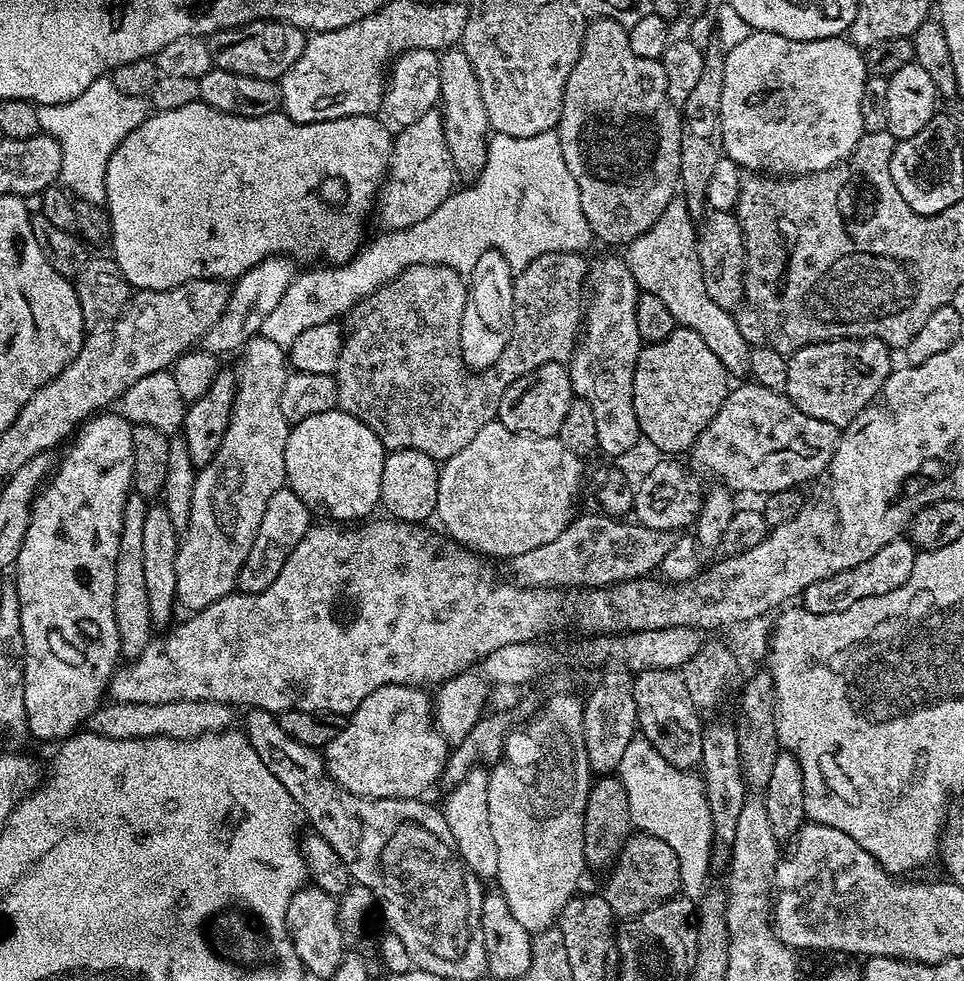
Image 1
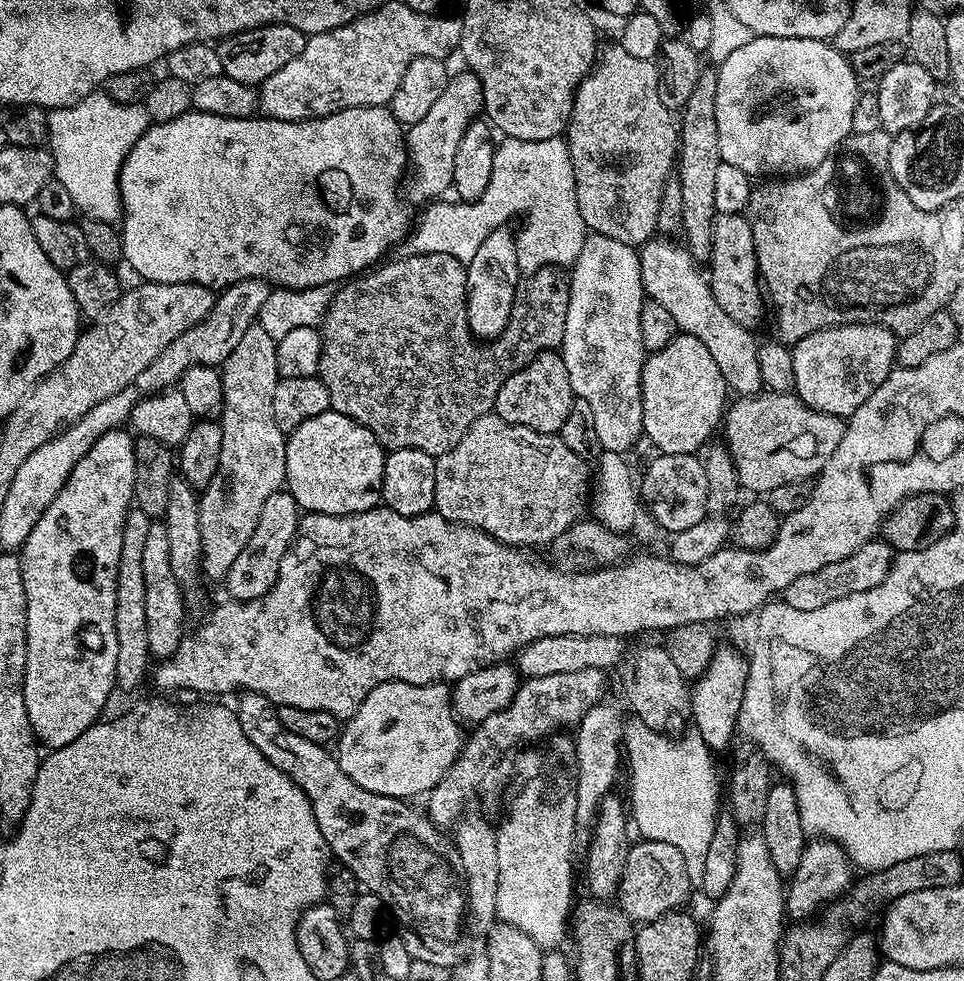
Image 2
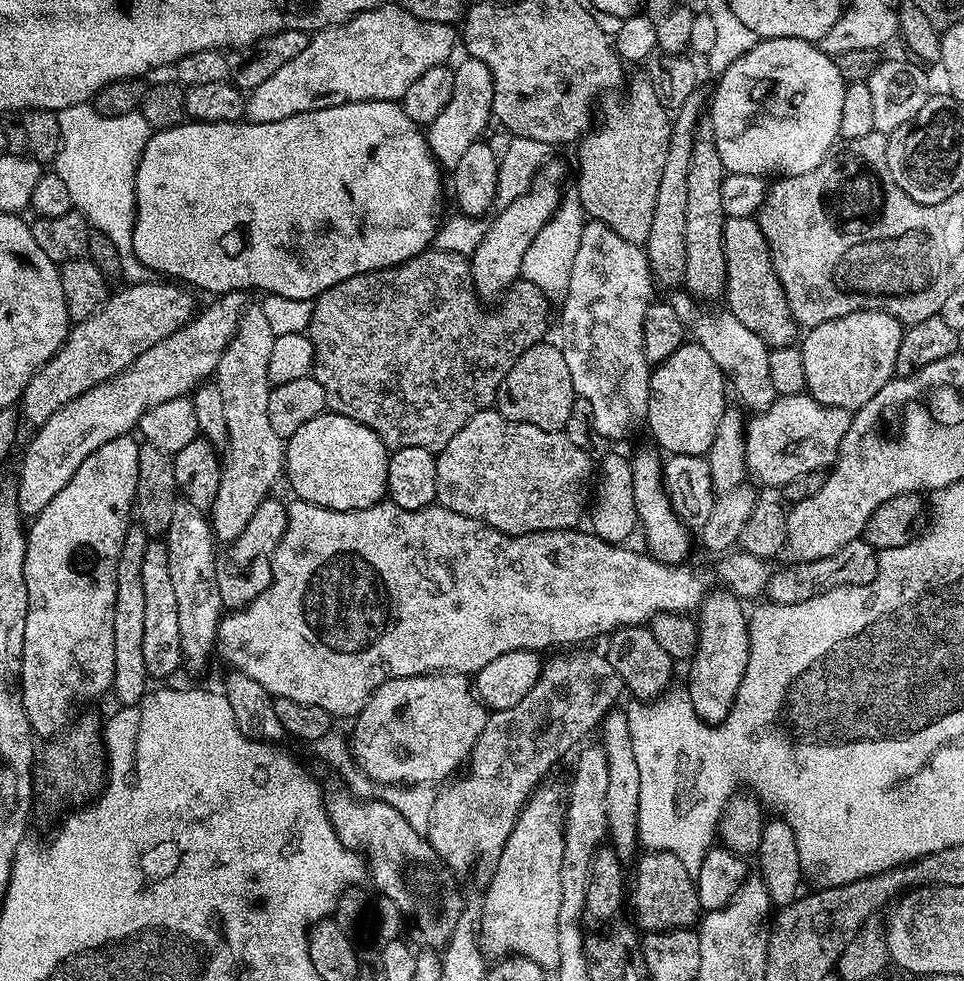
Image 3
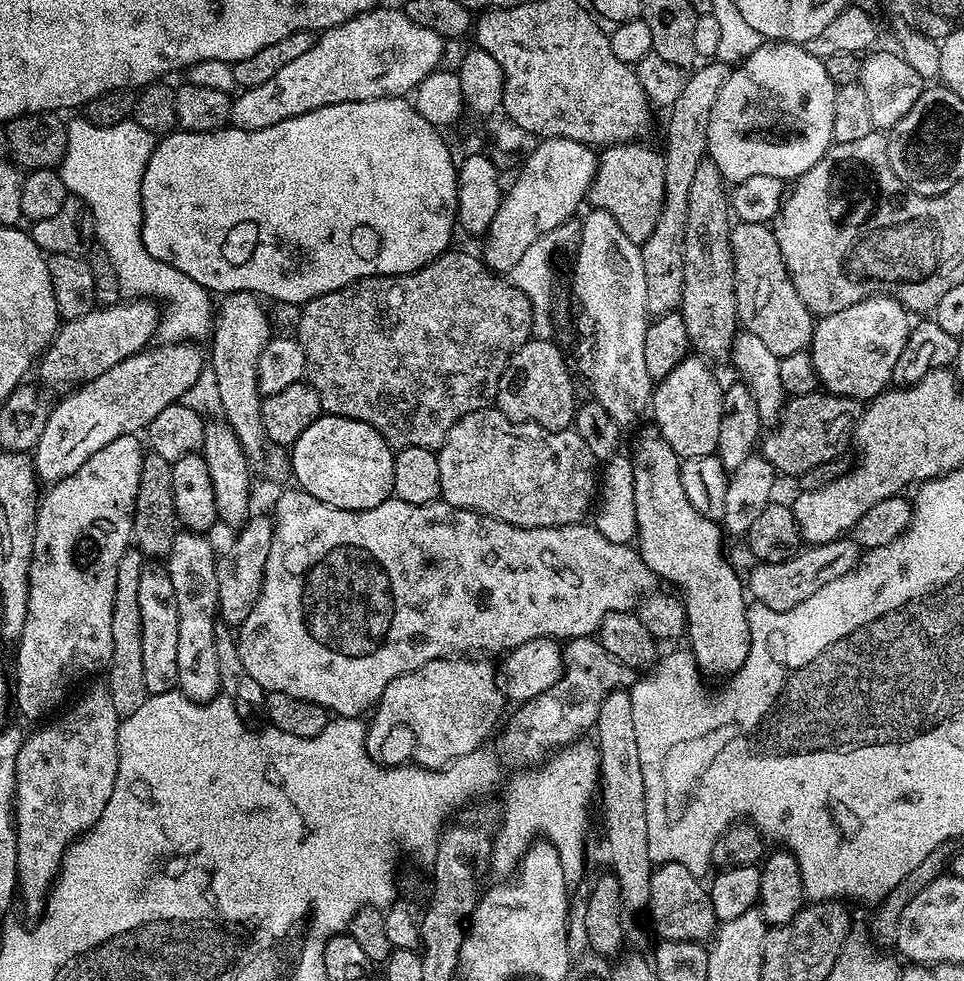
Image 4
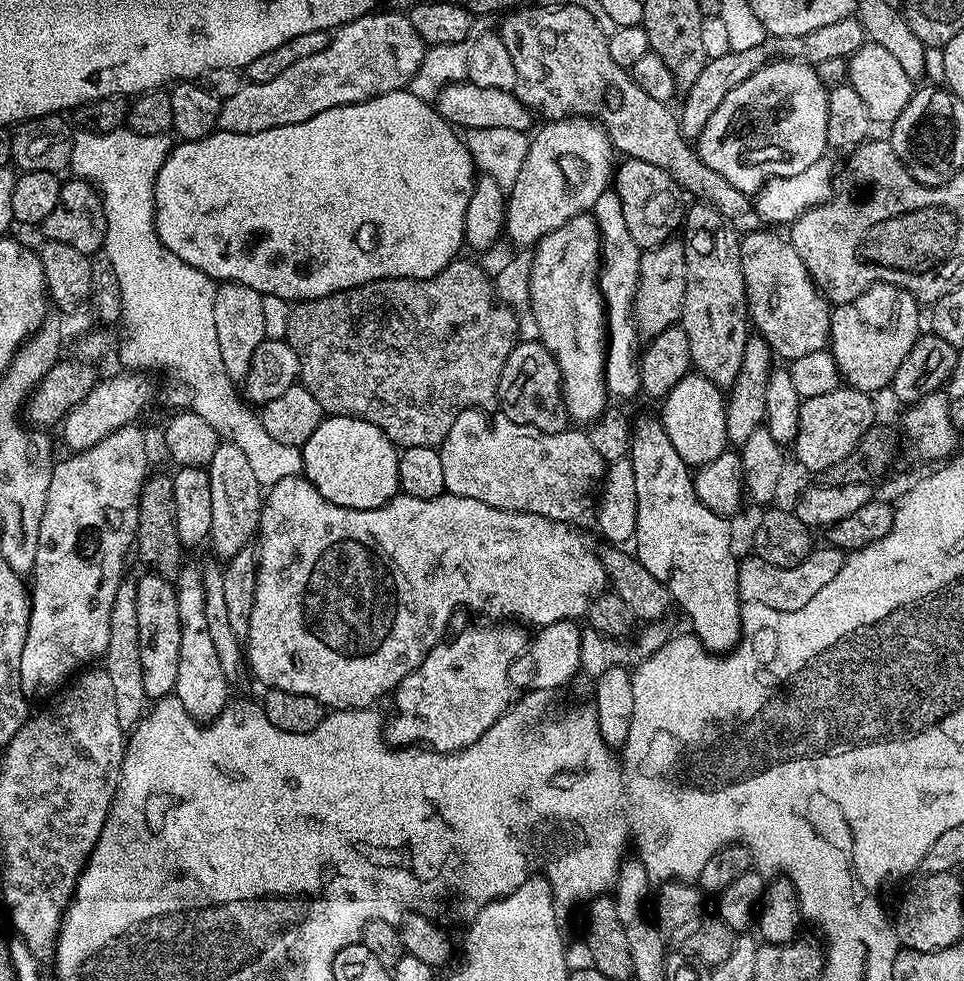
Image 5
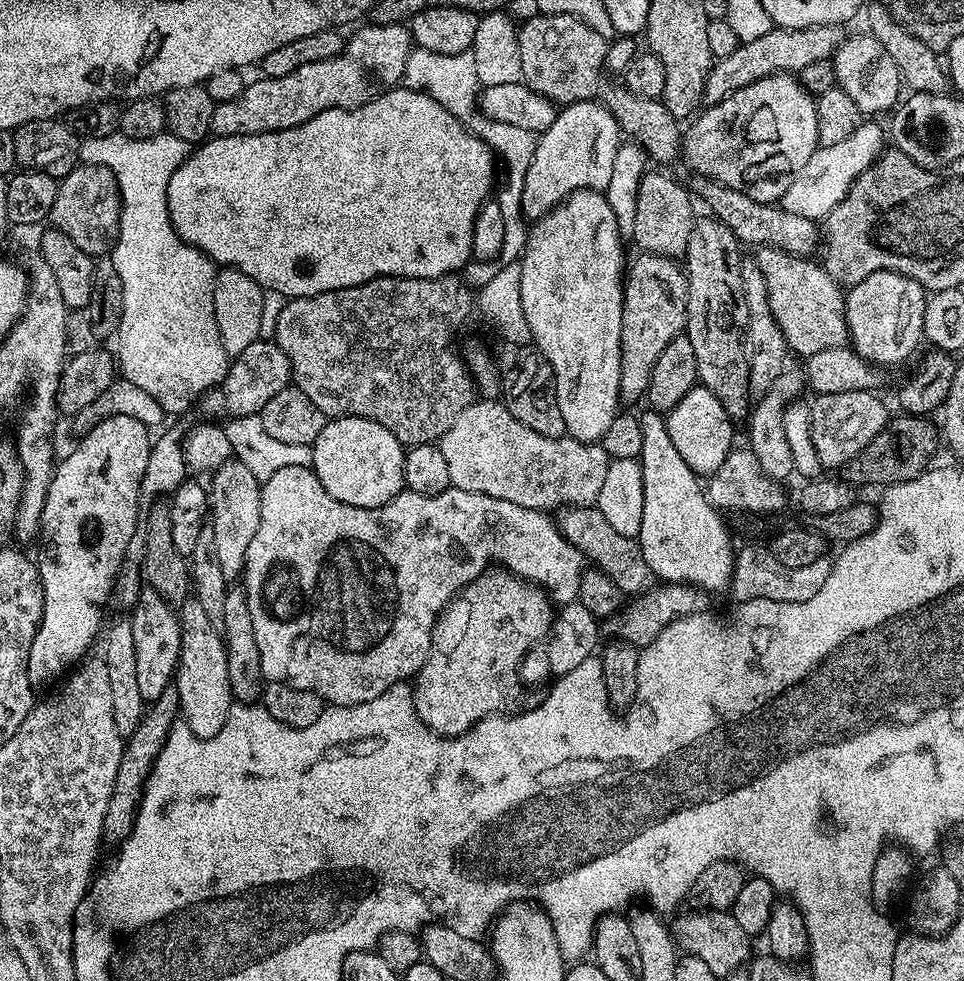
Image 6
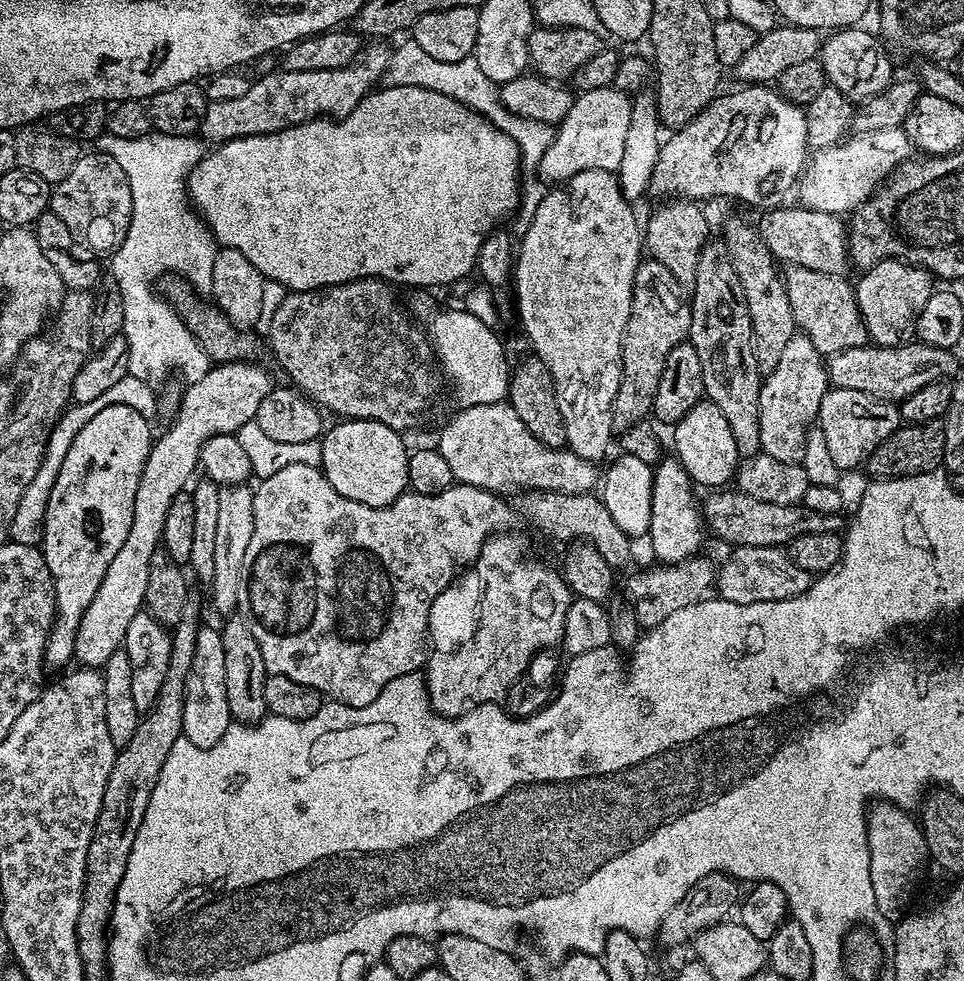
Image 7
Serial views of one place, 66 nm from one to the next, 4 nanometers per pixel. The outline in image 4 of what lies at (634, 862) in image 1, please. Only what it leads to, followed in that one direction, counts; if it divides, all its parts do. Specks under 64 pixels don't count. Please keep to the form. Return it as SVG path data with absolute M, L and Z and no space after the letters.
M678 862L669 864L658 864L653 867L652 877L650 878L650 896L646 916L652 919L652 928L657 932L660 940L695 940L697 942L708 942L716 935L718 918L712 909L710 894L707 887L696 881L697 877L686 866Z

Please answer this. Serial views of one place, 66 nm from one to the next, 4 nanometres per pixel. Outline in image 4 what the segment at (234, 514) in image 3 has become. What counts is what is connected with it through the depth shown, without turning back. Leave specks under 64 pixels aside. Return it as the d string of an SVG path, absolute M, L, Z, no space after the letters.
M230 292L221 300L224 301L221 304L219 302L214 312L210 369L217 378L223 417L236 434L245 455L255 458L266 448L260 409L262 397L258 386L258 358L262 358L262 352L274 335L274 328L270 323L269 313L268 316L264 313L264 308L260 305L263 303L253 293Z

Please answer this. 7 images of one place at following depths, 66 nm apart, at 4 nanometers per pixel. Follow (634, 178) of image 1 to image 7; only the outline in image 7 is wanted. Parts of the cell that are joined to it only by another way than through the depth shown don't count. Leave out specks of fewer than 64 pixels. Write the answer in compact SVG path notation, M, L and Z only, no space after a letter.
M683 198L664 202L661 208L656 208L648 216L648 225L642 228L642 244L651 259L662 262L670 274L679 282L680 287L691 289L694 278L698 274L698 262L704 245L710 239L708 220L699 203Z

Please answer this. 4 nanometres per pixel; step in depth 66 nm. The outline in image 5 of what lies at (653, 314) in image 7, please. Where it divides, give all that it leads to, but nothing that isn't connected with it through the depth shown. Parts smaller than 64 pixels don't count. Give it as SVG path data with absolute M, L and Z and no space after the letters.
M669 238L656 248L641 251L638 290L632 303L632 315L636 318L637 333L641 337L651 338L662 334L662 330L673 327L680 319L685 294L686 258L683 239Z

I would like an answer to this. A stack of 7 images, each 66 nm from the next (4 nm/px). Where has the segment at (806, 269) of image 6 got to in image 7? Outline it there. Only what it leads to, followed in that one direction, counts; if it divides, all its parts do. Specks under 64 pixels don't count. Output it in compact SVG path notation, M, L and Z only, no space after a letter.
M797 264L785 267L782 275L797 329L814 342L821 356L827 358L836 352L862 348L869 343L868 331L858 310L855 287L847 284L843 275L822 274Z

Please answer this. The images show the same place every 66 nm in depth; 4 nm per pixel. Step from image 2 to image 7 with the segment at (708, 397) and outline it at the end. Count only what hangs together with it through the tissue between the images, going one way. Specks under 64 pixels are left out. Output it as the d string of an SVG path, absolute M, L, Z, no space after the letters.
M705 398L695 404L671 429L672 444L676 447L675 459L679 460L686 470L689 480L693 485L700 484L704 490L720 490L724 484L736 475L742 457L738 446L734 446L734 434L730 434L730 426L722 415L722 410L711 400Z

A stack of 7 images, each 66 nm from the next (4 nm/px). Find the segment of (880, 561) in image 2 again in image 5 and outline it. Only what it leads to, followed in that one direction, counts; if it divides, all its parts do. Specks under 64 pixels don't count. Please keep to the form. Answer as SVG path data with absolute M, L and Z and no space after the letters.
M831 546L813 547L812 553L802 562L794 566L774 566L774 562L766 562L758 554L752 554L739 561L738 590L739 599L743 603L762 602L762 606L770 606L770 610L802 610L822 586L826 586L842 570L846 556L838 548Z

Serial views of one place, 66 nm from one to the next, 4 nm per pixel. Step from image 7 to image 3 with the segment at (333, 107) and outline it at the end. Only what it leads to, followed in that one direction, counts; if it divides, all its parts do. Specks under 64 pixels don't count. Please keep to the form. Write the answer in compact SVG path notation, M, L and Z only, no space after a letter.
M381 3L379 8L351 16L345 24L321 28L298 58L286 62L262 86L247 93L244 115L251 123L261 124L350 102L403 101L415 79L422 78L426 70L449 63L456 44L458 48L458 32L453 25L422 22L399 3Z

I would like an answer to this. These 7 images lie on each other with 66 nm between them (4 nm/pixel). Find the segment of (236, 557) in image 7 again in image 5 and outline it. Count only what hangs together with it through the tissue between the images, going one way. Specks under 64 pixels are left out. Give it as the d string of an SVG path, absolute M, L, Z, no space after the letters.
M221 442L217 445L206 467L210 478L212 503L210 545L212 544L213 550L217 552L215 555L226 562L234 558L238 550L249 547L257 535L262 507L262 485L258 482L258 478L254 478L254 469L250 467L246 454L242 454L242 450L238 450L236 444Z

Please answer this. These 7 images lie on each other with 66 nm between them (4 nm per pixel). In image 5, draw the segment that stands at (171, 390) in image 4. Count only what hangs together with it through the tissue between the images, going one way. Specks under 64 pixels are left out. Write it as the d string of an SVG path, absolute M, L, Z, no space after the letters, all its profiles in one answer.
M125 371L97 381L94 390L67 413L61 421L60 430L69 451L79 452L96 445L102 438L108 437L114 430L129 427L147 408L152 398L152 388L143 373Z

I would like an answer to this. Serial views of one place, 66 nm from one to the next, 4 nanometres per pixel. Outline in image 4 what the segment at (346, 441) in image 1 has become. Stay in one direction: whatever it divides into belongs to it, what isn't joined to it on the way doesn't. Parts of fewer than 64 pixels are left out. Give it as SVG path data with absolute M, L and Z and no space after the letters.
M321 414L306 430L302 430L302 438L290 445L290 476L306 494L314 494L318 502L326 506L334 506L338 510L370 510L392 495L394 486L394 449L386 443L382 434L374 430L374 426L366 426L366 422L351 420L345 416Z

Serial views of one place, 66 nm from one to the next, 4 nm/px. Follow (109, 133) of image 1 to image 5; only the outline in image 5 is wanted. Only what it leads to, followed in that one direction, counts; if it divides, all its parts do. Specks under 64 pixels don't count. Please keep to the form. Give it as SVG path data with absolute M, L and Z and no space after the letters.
M127 127L110 134L77 131L72 137L70 172L75 179L88 181L103 199L104 217L108 228L104 232L102 250L110 258L114 274L118 274L122 311L128 308L128 312L200 312L200 316L204 316L204 278L207 275L202 274L202 270L194 270L194 266L182 262L178 254L166 250L156 233L154 182L170 151L168 139L167 135L136 134Z

